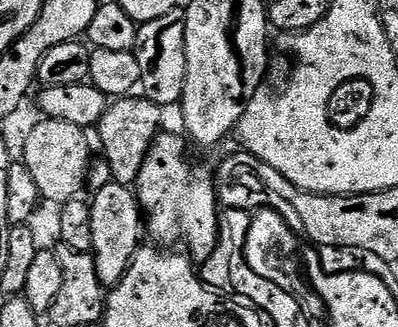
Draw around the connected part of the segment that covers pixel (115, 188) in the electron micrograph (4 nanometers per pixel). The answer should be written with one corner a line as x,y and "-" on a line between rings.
115,181
93,194
89,207
93,230
91,254
95,257
95,269
98,270
100,283
106,289
111,289
120,283
121,277
128,271
133,257
139,251
142,241
142,212
135,192
127,184

